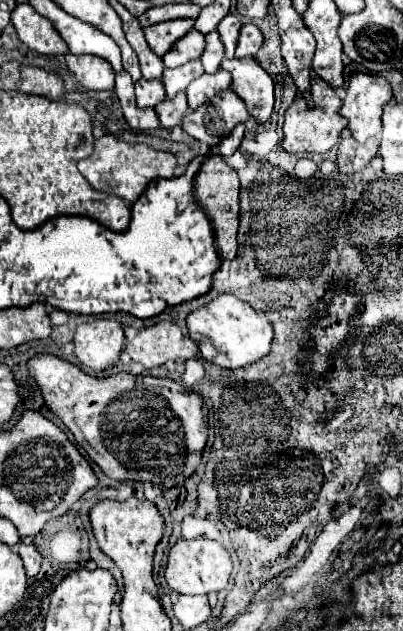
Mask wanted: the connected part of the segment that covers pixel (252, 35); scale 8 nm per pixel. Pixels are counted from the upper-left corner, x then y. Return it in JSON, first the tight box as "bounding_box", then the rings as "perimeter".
{"bounding_box":[237,24,263,58],"perimeter":[[[245,24],[239,34],[239,44],[237,44],[237,58],[247,58],[255,56],[263,44],[263,34],[255,24]]]}

